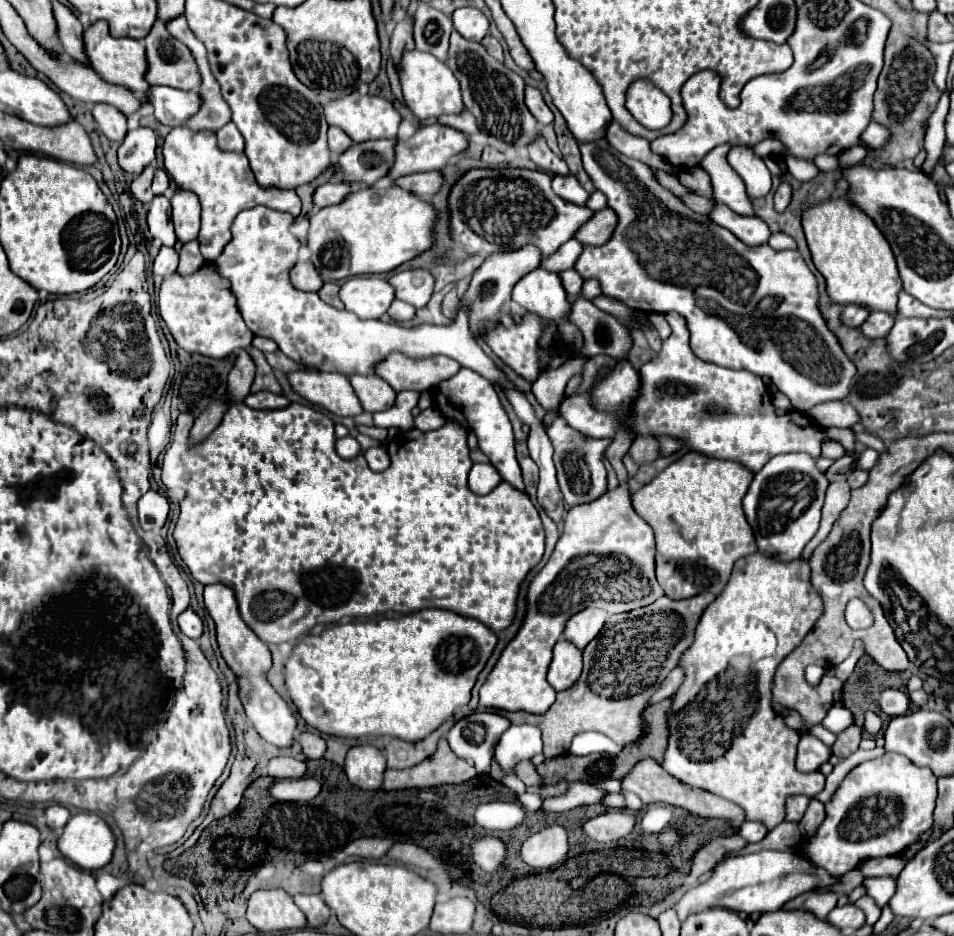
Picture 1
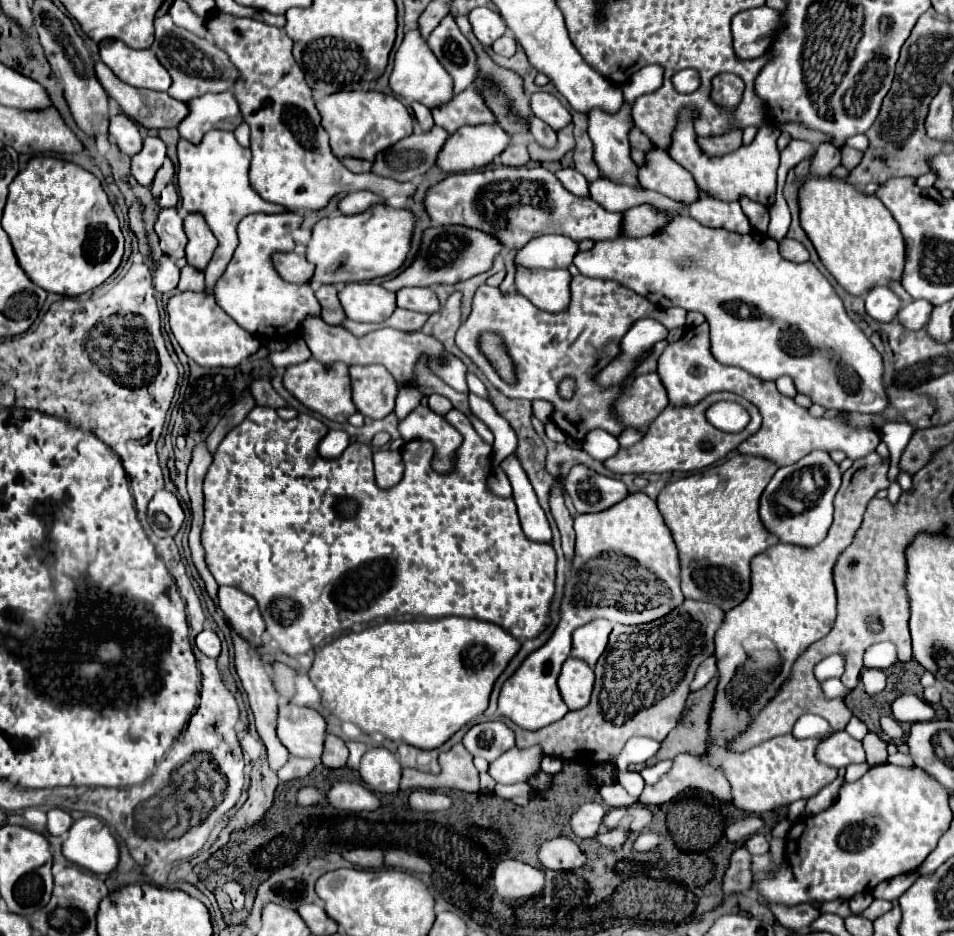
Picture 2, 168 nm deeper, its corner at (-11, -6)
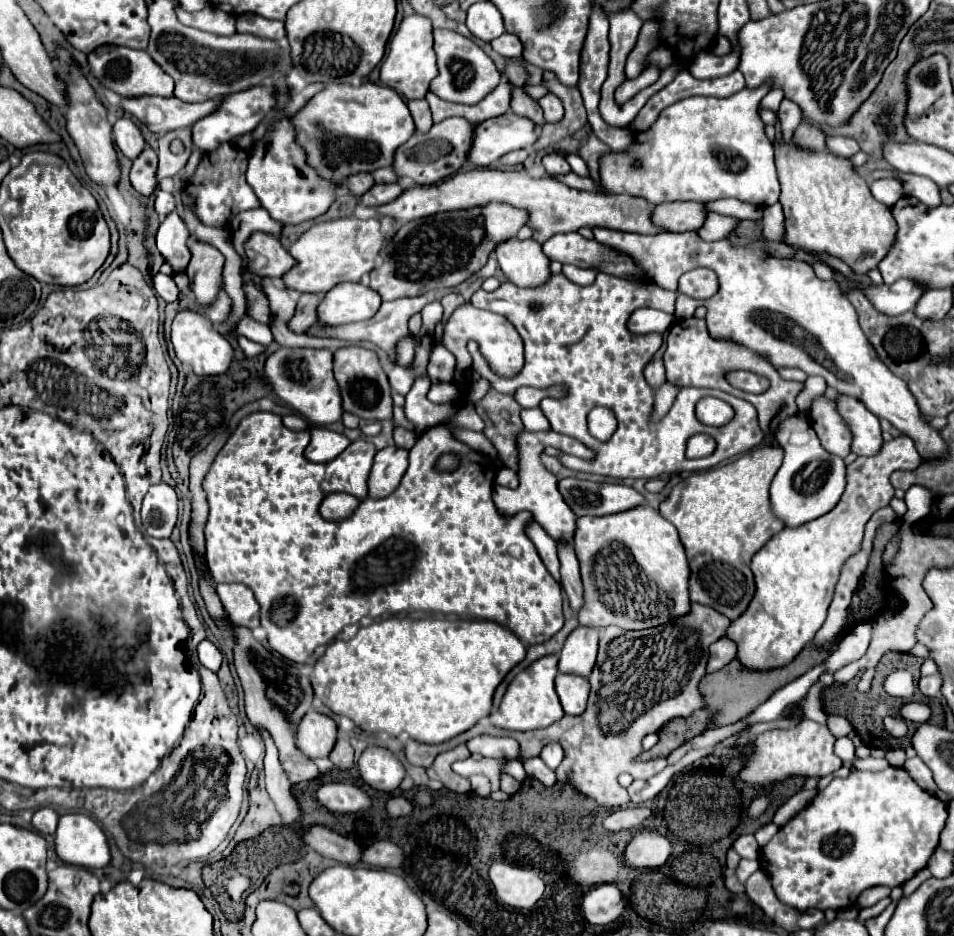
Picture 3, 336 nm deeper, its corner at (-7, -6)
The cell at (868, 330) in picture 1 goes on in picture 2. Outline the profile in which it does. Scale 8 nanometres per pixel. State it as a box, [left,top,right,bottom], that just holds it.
[897,299,933,329]

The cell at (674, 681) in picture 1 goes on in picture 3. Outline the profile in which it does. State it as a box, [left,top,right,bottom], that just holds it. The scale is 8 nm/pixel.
[707,637,735,673]

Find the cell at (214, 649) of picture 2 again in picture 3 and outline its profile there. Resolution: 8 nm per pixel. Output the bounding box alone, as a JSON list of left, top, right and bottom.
[197,639,221,671]

